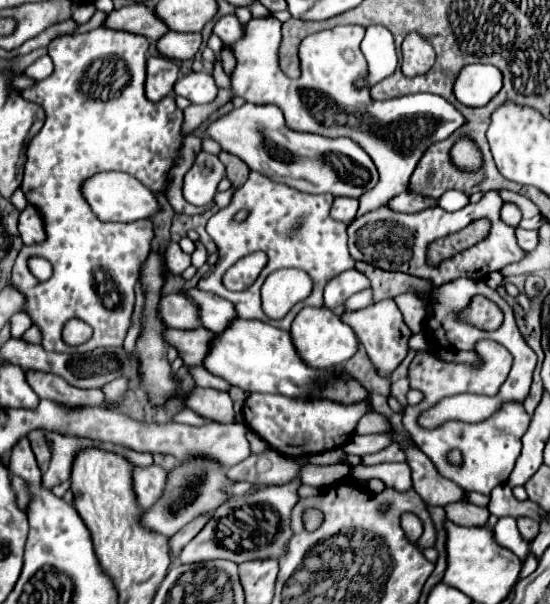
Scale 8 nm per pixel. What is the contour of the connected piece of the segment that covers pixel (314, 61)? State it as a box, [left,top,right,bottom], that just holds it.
[231,16,465,216]

